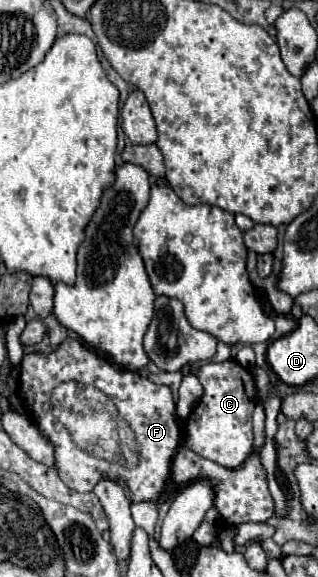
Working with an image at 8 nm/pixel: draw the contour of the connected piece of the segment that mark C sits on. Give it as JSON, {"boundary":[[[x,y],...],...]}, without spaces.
{"boundary":[[[236,360],[220,364],[204,364],[198,370],[198,380],[204,386],[204,396],[196,410],[188,416],[184,444],[206,460],[224,468],[238,468],[252,450],[252,412],[256,400],[256,384],[250,370],[242,368]]]}

